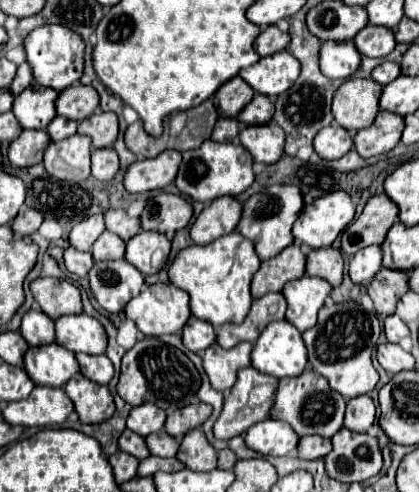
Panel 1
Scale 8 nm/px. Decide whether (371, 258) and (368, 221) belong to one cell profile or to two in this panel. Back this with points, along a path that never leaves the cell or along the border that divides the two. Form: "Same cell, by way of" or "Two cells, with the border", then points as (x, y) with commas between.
Two cells, with the border (352, 256), (354, 256), (358, 251), (360, 251), (360, 249), (363, 249), (364, 247), (369, 247), (370, 245), (381, 246)

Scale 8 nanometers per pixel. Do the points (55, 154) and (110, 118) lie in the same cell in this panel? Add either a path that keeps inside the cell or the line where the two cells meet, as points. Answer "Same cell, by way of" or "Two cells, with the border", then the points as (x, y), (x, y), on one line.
Two cells, with the border (77, 132), (84, 135), (89, 135), (92, 138), (92, 145), (94, 149)

